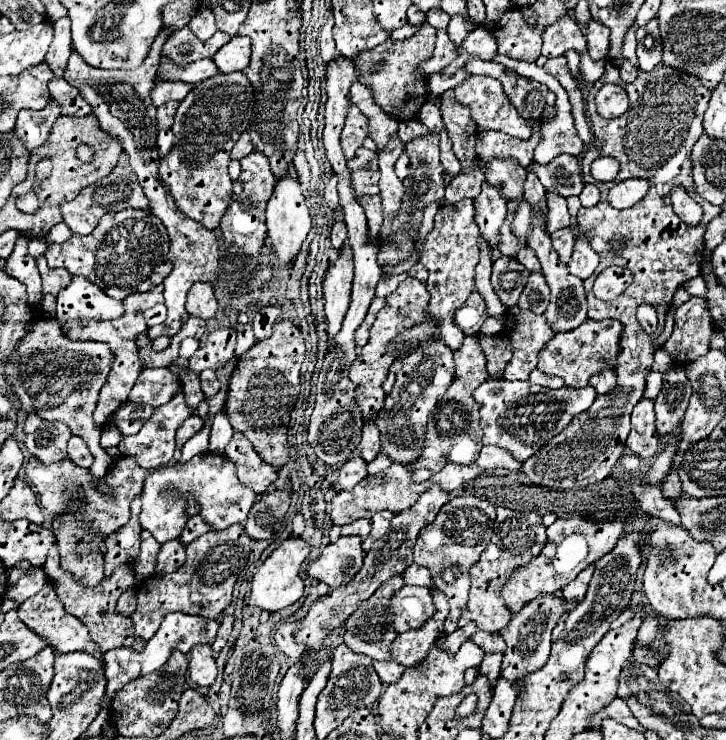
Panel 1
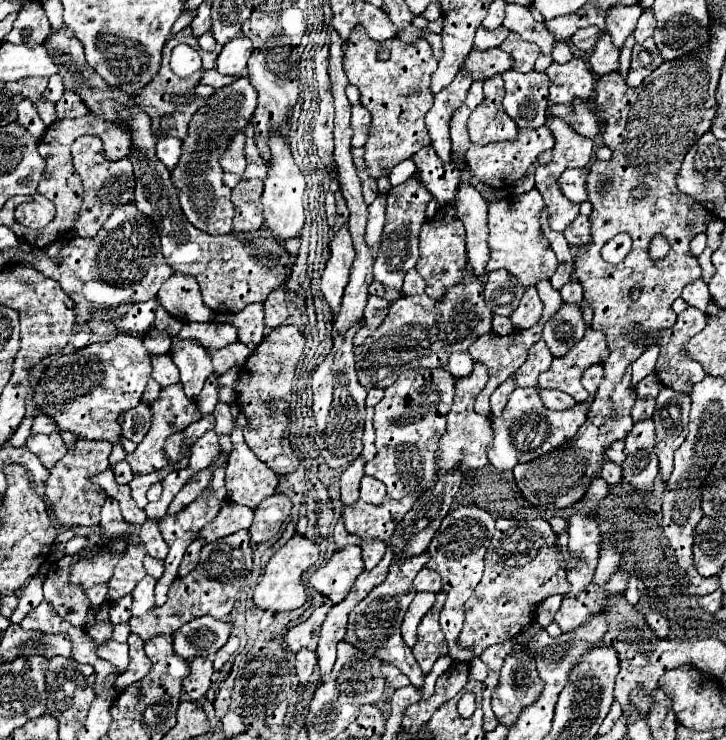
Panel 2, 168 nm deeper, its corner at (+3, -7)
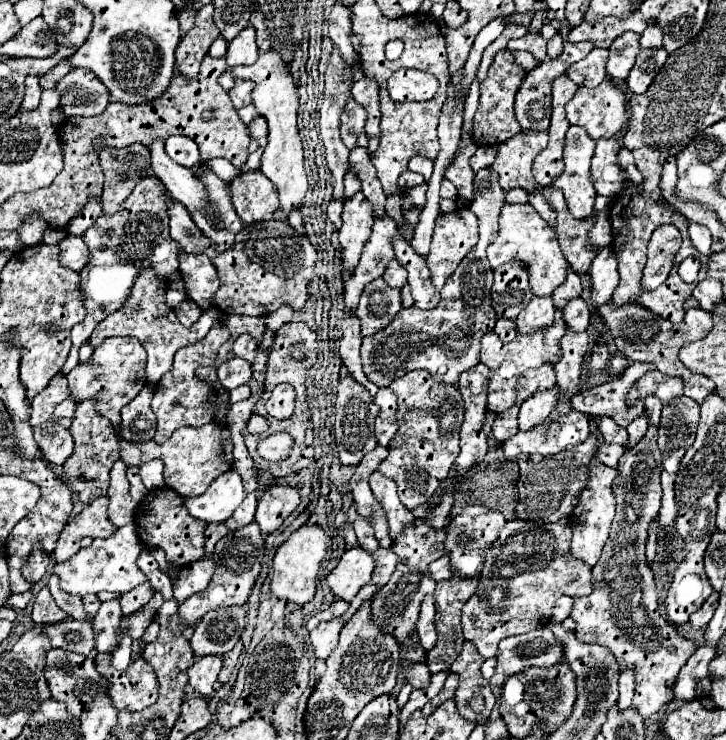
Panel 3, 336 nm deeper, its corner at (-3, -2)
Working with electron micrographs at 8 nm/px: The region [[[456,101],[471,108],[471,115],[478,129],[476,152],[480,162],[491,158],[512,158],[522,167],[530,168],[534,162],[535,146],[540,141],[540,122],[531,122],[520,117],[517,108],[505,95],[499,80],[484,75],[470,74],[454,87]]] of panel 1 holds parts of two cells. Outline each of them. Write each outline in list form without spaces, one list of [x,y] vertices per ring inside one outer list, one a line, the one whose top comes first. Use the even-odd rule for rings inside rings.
[[[470,74],[467,79],[454,87],[454,94],[456,101],[471,108],[471,115],[477,125],[478,132],[487,130],[499,131],[521,140],[526,140],[533,136],[532,122],[520,117],[517,108],[510,103],[507,95],[505,95],[499,80],[484,75]]]
[[[540,122],[531,123],[533,136],[526,140],[510,137],[499,131],[480,131],[476,152],[480,162],[486,162],[491,158],[512,158],[522,167],[530,168],[534,162],[535,146],[540,141]]]

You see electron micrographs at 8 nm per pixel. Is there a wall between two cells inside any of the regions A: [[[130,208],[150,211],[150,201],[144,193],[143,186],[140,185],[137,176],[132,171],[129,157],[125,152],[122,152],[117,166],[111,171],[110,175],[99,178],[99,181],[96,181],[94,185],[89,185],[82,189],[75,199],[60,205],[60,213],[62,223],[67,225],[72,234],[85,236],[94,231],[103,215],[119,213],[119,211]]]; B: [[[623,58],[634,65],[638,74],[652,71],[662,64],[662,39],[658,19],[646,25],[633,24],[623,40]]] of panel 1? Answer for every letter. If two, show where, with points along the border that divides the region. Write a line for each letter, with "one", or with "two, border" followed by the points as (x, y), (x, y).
A: one
B: two, border (637, 25), (635, 30), (635, 56), (638, 67), (642, 71)

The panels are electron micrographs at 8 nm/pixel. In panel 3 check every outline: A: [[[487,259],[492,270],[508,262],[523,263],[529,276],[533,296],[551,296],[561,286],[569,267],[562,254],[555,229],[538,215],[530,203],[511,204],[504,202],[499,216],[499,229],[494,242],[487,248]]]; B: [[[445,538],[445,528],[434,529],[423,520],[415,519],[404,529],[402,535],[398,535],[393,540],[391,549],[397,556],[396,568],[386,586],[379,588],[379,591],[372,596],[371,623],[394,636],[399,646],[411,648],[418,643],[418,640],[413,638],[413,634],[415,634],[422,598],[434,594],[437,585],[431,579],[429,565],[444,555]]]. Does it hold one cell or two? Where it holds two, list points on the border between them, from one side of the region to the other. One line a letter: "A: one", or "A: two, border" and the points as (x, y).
A: one
B: one

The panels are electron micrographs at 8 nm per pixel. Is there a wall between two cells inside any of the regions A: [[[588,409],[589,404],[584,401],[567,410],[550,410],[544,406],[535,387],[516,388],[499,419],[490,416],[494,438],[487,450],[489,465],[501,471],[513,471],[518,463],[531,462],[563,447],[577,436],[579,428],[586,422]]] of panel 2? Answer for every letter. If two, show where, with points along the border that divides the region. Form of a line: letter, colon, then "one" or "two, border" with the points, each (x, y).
A: one

